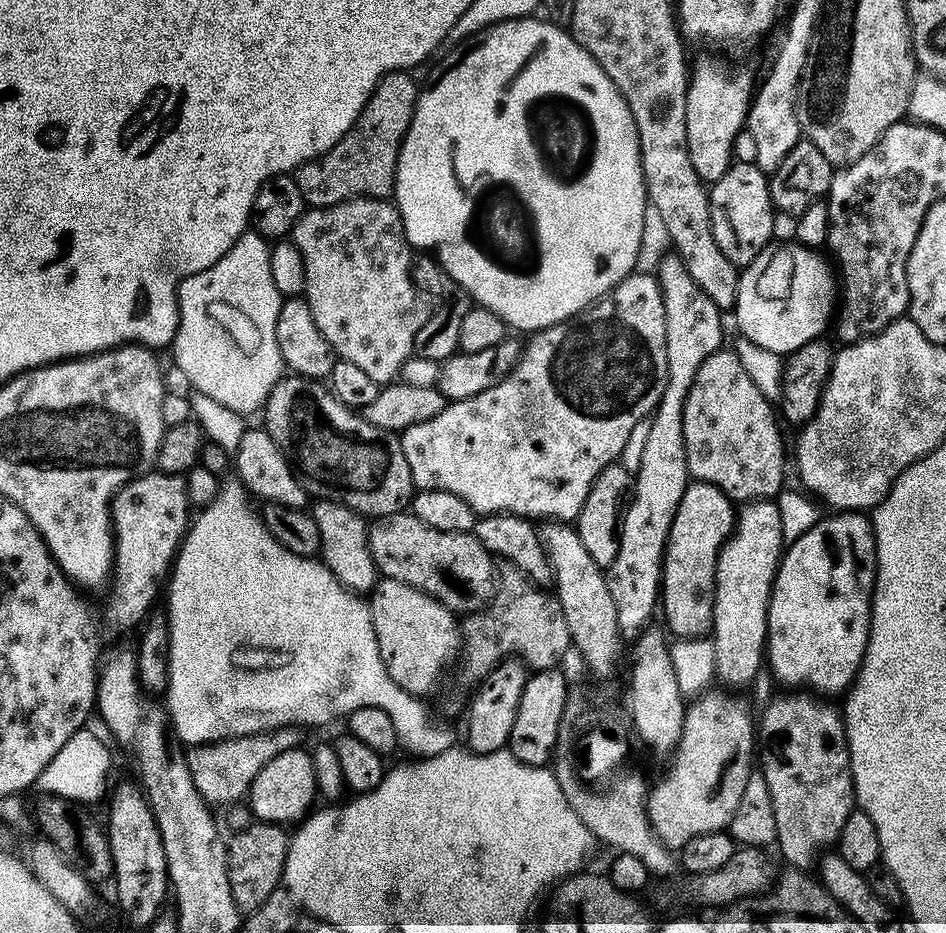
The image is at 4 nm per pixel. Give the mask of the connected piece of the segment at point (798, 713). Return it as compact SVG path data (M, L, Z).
M784 690L758 716L758 768L764 775L773 803L777 823L774 844L780 847L781 854L796 870L811 869L817 857L839 841L842 826L846 818L850 818L856 804L856 787L852 781L852 763L848 753L848 735L844 733L844 718L841 709L832 704L835 703L808 690Z

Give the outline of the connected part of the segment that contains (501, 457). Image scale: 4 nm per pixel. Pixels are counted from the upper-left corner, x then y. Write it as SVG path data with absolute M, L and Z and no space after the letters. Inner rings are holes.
M633 271L632 275L627 276L618 286L614 286L608 295L603 296L601 300L597 300L591 308L584 309L579 312L571 320L565 320L562 324L555 324L549 328L541 328L539 332L531 337L529 344L523 345L520 353L520 359L516 361L516 365L510 370L510 374L506 374L494 386L490 386L490 390L482 390L482 394L474 394L474 398L466 398L465 400L453 400L448 402L444 409L434 418L429 418L418 425L412 425L404 430L400 436L400 445L406 454L406 462L410 462L410 474L412 475L412 483L417 489L433 488L434 490L450 490L450 494L458 494L458 498L462 498L462 502L466 502L466 506L470 506L480 516L494 516L497 514L511 514L513 516L523 516L525 518L537 518L536 516L545 516L543 519L548 522L572 522L575 521L576 515L582 510L582 502L586 502L586 494L590 494L590 486L594 486L594 478L598 478L598 474L602 474L602 470L606 470L606 466L617 463L623 454L623 447L626 446L626 440L630 437L630 432L638 422L651 417L656 411L656 404L662 398L664 388L668 385L668 359L666 358L666 306L662 302L662 290L660 282L656 279L651 271L640 272Z

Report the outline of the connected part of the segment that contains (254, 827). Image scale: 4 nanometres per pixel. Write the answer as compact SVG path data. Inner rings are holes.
M252 822L245 832L227 841L230 894L234 894L234 902L240 907L241 913L251 914L271 896L277 895L284 879L289 839L289 833L281 825Z

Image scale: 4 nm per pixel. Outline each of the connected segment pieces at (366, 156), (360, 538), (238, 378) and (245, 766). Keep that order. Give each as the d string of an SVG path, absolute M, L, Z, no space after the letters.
M405 69L387 72L363 107L354 126L318 159L301 164L294 175L309 207L327 208L356 196L387 199L395 191L397 160L404 134L413 120L420 86Z
M327 498L317 499L311 505L310 515L317 523L321 539L319 559L331 570L334 578L338 578L343 588L357 594L371 593L378 579L378 571L368 545L369 521L353 508Z
M245 230L214 266L188 276L180 283L176 301L180 307L180 325L172 339L170 351L180 372L196 387L199 395L220 402L239 416L259 413L268 400L270 390L285 375L284 359L278 350L276 323L282 297L270 274L269 241L255 230Z
M289 726L245 736L229 736L227 740L213 740L211 744L189 747L186 752L188 769L198 794L202 794L202 798L212 806L243 801L252 790L254 778L258 778L258 770L262 770L266 762L278 758L278 754L286 754L286 750L301 747L300 732L299 727Z

